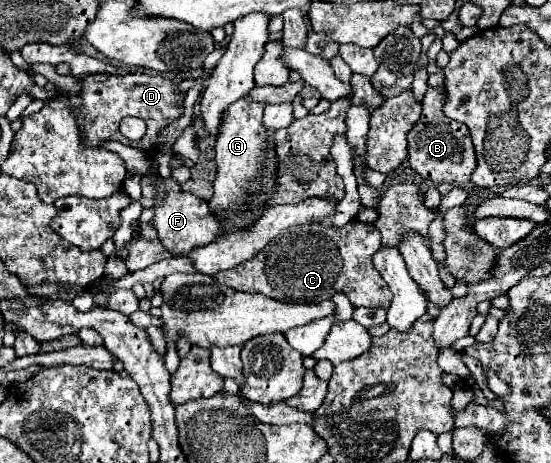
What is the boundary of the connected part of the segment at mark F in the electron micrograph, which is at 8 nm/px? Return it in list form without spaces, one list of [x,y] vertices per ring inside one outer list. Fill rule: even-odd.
[[[157,178],[157,188],[159,188],[159,194],[157,194],[155,206],[153,206],[155,208],[155,218],[151,222],[155,224],[161,242],[167,246],[167,250],[173,256],[187,256],[195,246],[205,246],[205,244],[215,240],[215,236],[221,230],[221,222],[209,210],[209,204],[203,198],[181,192],[179,184],[173,178],[169,178],[167,182]],[[165,192],[167,192],[167,198],[163,198]]]

